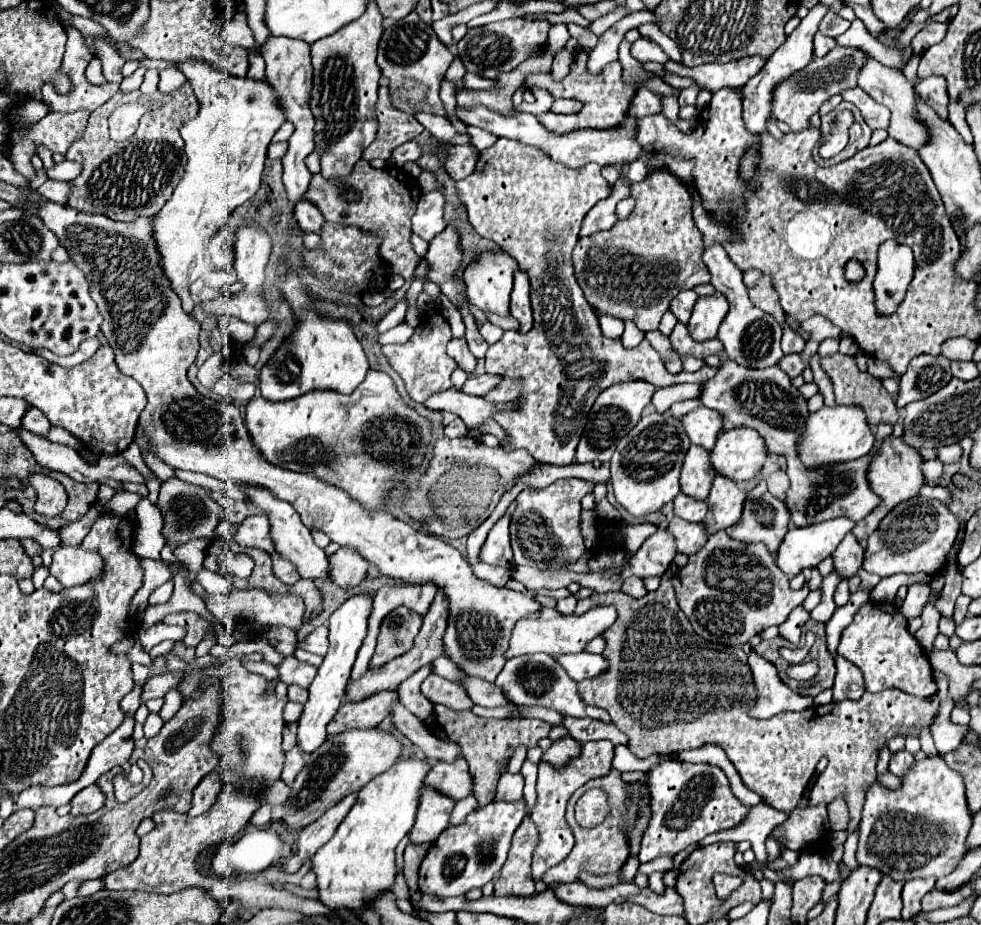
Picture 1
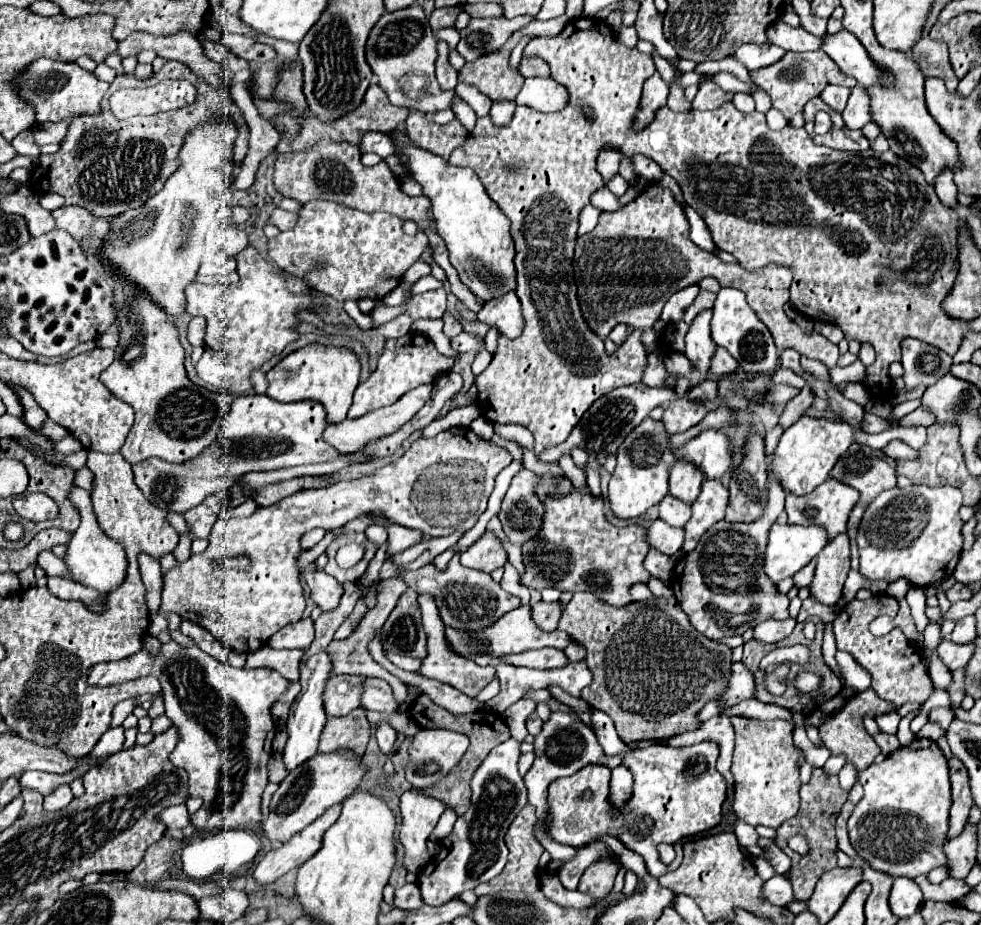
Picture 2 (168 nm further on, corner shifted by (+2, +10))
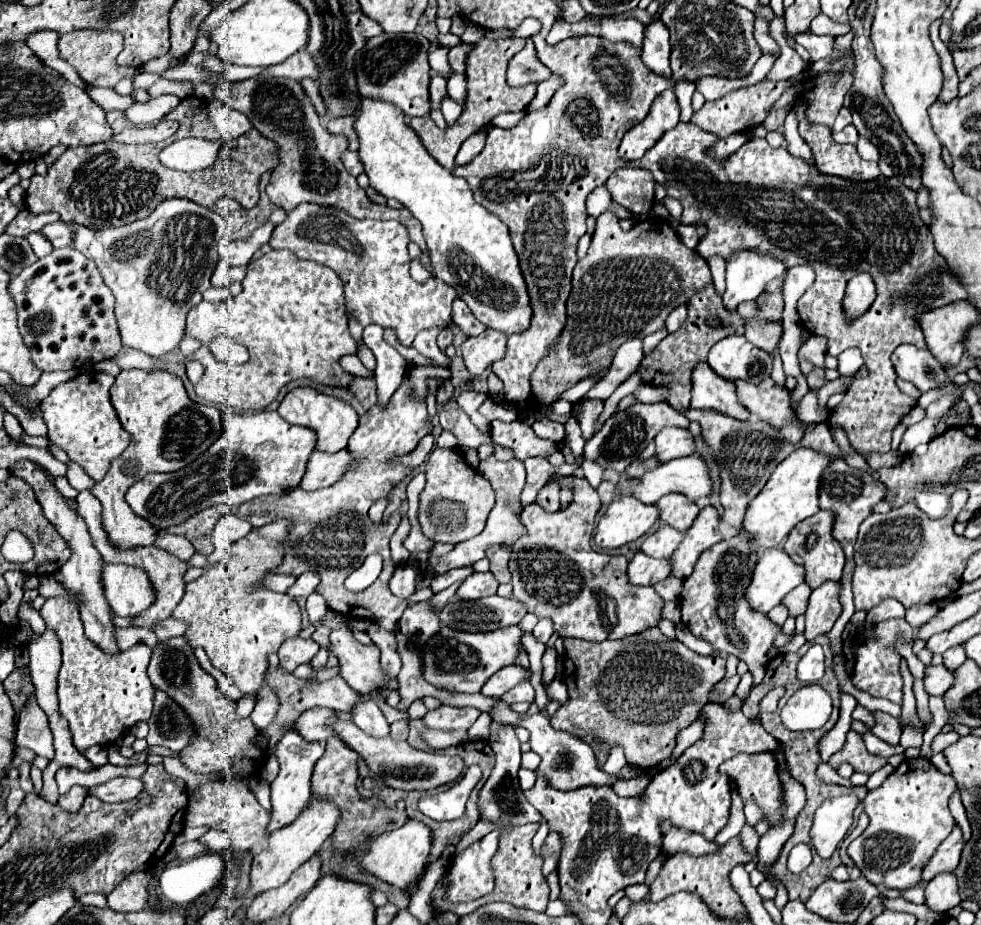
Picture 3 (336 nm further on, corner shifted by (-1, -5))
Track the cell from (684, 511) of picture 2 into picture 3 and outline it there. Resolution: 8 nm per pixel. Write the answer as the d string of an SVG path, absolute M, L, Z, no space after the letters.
M664 524L650 534L642 546L640 552L644 552L650 558L670 558L672 552L678 548L678 544L682 542L682 532L674 532L674 528L666 528Z

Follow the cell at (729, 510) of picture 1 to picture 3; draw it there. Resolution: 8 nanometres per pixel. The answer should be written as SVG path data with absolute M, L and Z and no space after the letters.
M706 506L700 510L692 528L684 534L684 540L680 542L678 550L670 556L670 566L672 566L670 574L672 576L686 580L692 574L692 568L694 568L696 560L700 558L700 554L722 540L718 522L720 520L718 520L716 508Z

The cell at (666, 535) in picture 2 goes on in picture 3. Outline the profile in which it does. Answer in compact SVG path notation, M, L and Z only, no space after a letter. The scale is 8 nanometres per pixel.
M636 552L628 562L628 582L634 586L654 586L670 576L670 560L650 560Z

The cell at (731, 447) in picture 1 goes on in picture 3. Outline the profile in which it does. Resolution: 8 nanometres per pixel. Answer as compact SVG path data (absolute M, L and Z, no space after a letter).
M690 454L686 458L670 460L670 464L660 464L658 468L644 472L640 478L630 478L626 472L622 472L616 486L618 486L620 496L634 496L644 504L656 504L662 496L666 496L670 492L684 494L686 498L696 502L698 498L708 498L708 494L712 490L712 480L708 476L704 460L698 454Z

